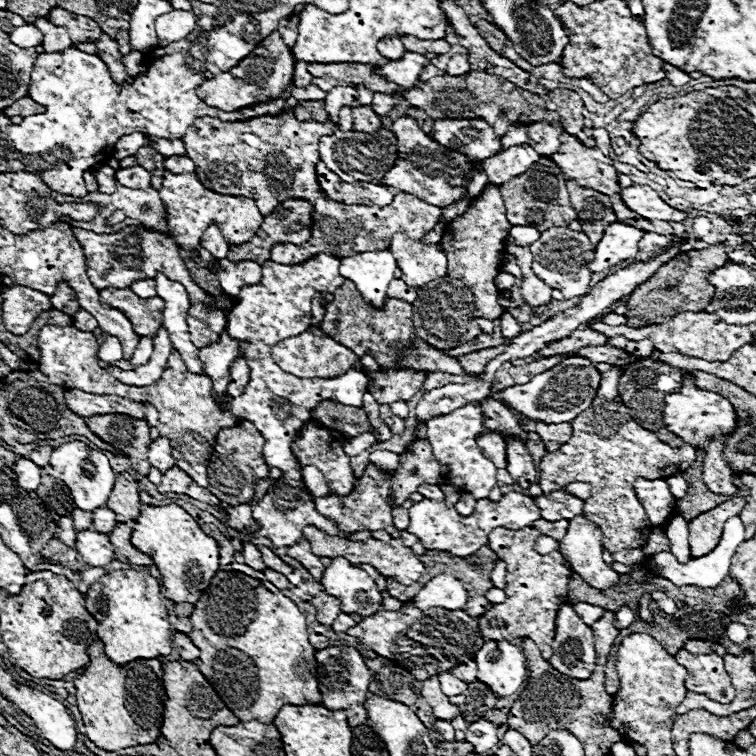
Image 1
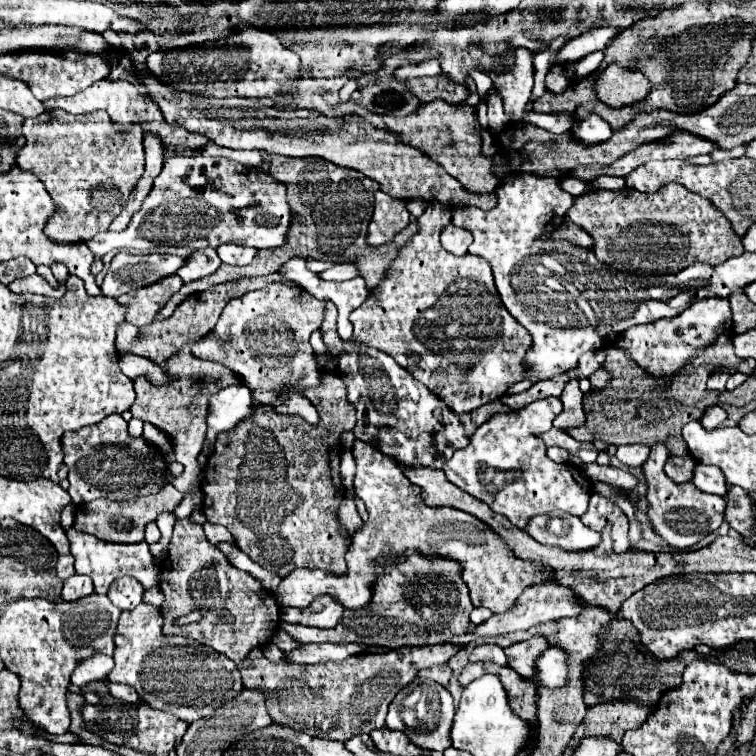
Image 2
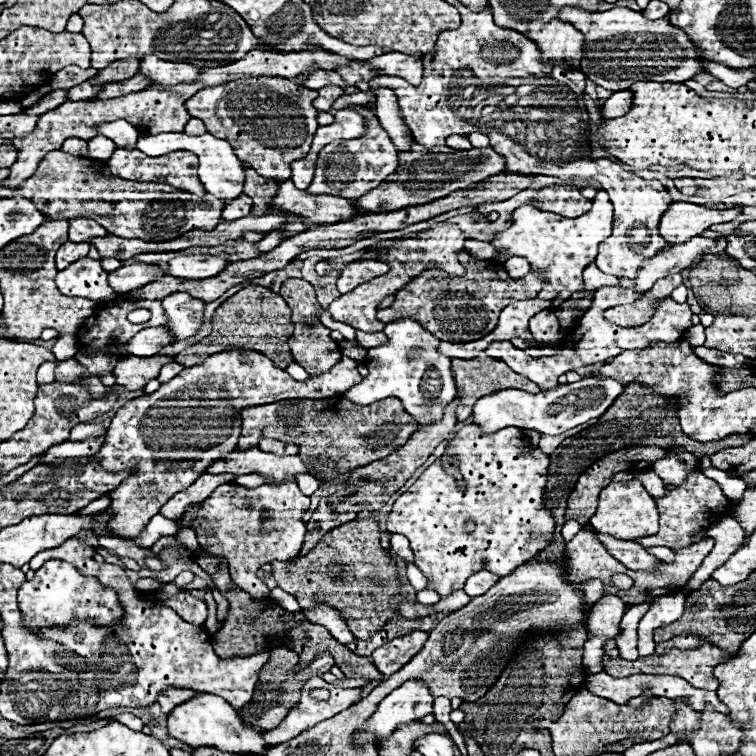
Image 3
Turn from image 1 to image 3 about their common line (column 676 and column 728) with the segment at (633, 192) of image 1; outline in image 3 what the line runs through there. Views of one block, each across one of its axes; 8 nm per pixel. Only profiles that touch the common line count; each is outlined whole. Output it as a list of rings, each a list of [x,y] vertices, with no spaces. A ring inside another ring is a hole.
[[[674,202],[662,214],[658,224],[658,234],[666,238],[668,244],[684,244],[694,236],[700,236],[712,224],[732,222],[742,208],[732,210],[712,210],[698,204]]]

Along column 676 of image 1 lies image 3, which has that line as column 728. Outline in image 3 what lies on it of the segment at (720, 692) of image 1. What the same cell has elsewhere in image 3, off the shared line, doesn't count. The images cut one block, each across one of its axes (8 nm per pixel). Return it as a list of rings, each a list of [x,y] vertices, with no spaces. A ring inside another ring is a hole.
[[[706,644],[706,646],[700,646],[696,650],[668,650],[666,654],[652,654],[652,656],[644,656],[638,660],[624,660],[622,656],[612,658],[610,654],[606,654],[602,658],[602,670],[610,676],[630,676],[630,674],[638,674],[638,672],[640,674],[656,674],[656,676],[664,676],[664,674],[680,676],[686,682],[690,682],[692,686],[698,686],[702,690],[718,690],[720,682],[714,678],[714,668],[718,664],[732,660],[732,658],[734,658],[734,654],[724,652],[718,646]]]

